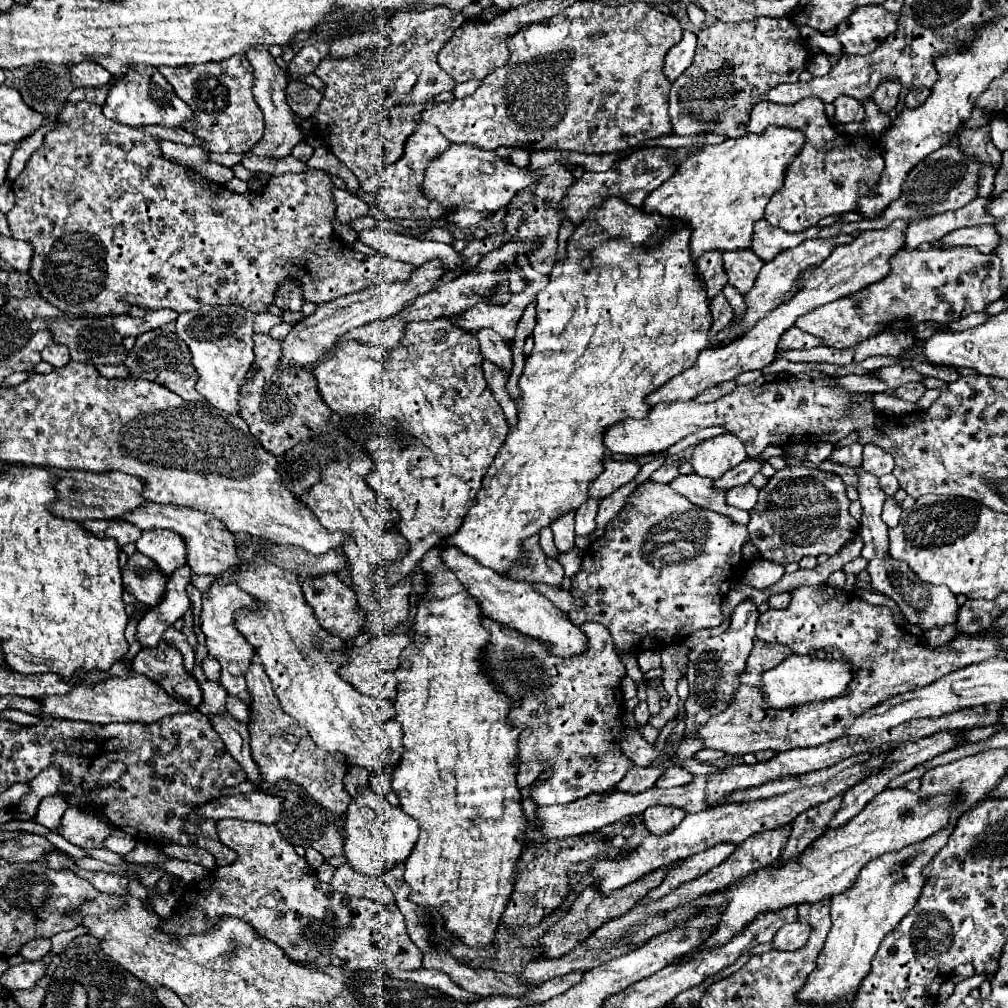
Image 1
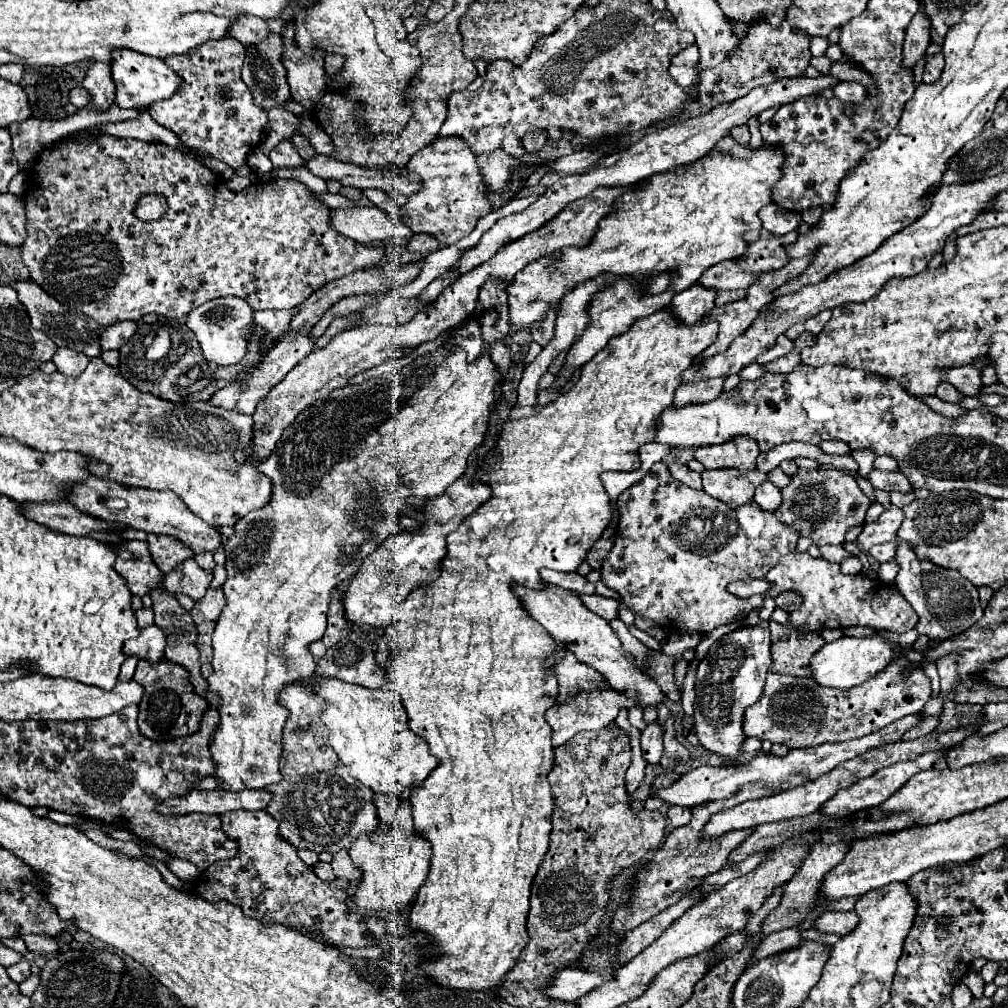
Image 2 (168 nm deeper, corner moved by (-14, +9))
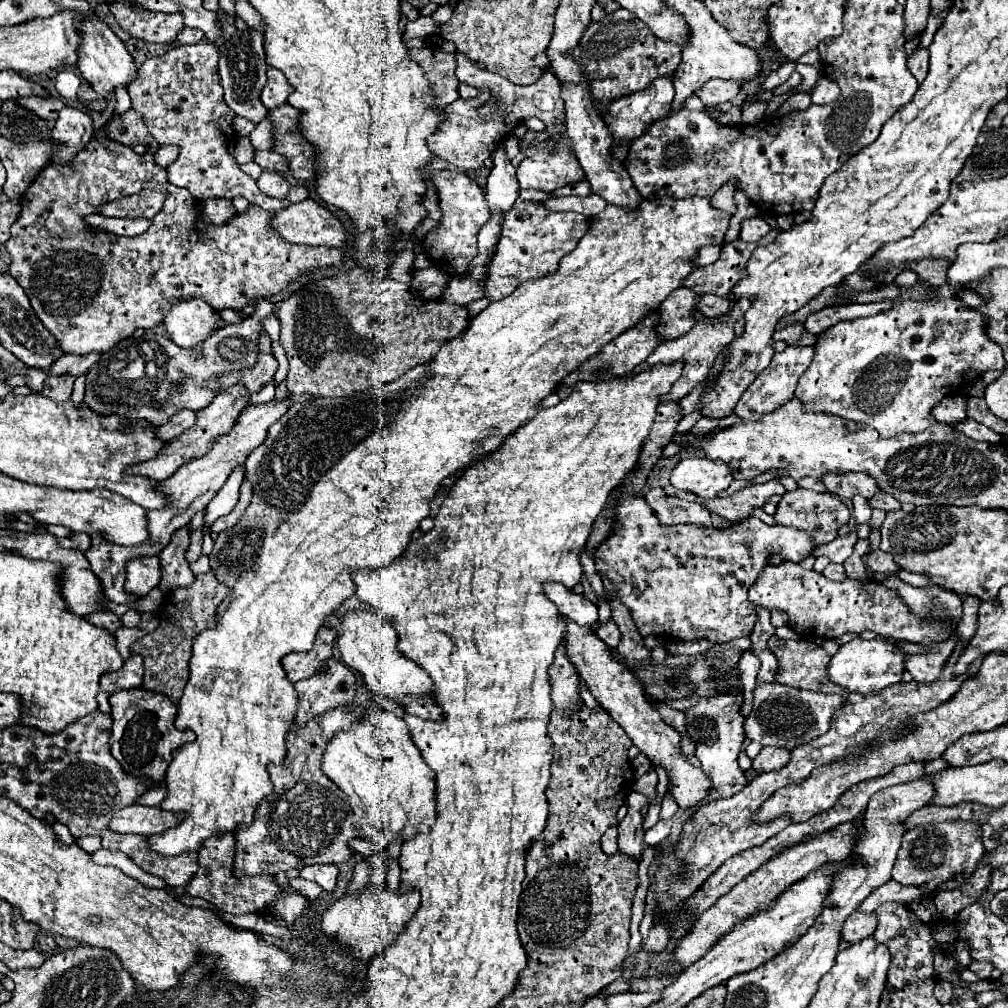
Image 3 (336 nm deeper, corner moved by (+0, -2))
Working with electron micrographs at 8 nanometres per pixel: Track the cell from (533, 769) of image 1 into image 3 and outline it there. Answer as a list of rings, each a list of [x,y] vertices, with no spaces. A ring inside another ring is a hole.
[[[564,642],[556,648],[554,662],[548,674],[550,674],[554,708],[564,708],[566,712],[574,712],[574,706],[580,704],[582,698],[580,698],[580,688],[578,688],[578,672],[572,666],[572,662],[568,662]]]

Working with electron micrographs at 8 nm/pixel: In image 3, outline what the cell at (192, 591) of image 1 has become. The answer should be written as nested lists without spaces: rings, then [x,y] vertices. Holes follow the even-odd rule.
[[[200,528],[200,530],[190,534],[190,548],[186,552],[186,560],[188,562],[194,562],[194,560],[200,558],[200,554],[202,554],[202,540],[204,540],[204,528]]]

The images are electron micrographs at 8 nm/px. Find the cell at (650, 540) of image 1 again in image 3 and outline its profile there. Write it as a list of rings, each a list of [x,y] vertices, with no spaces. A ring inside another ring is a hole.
[[[642,494],[620,498],[614,534],[596,552],[596,570],[604,580],[606,594],[616,596],[632,612],[632,618],[642,636],[656,636],[664,642],[700,640],[730,642],[740,636],[750,636],[756,624],[756,610],[748,602],[748,588],[756,582],[770,554],[782,554],[792,562],[812,556],[816,542],[802,530],[790,526],[768,526],[758,518],[736,522],[730,530],[708,530],[698,526],[662,526]]]

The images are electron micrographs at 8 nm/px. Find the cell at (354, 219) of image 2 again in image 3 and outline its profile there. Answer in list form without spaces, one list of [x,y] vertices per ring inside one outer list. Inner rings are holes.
[[[314,200],[290,204],[272,216],[272,228],[292,244],[340,248],[346,242],[344,226]]]

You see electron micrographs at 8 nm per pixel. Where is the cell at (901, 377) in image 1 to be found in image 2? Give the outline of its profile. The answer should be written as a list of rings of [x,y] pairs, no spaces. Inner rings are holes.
[[[972,365],[966,367],[952,367],[950,371],[942,371],[946,373],[948,383],[952,383],[958,391],[962,391],[964,395],[978,395],[982,381],[980,381],[980,371],[974,369]]]

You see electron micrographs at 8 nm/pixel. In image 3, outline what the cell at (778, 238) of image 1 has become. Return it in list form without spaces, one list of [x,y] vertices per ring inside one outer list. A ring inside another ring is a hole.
[[[760,216],[746,218],[742,222],[742,228],[740,228],[740,240],[744,240],[744,242],[758,242],[762,236],[768,234],[768,230],[770,230],[770,226]]]

